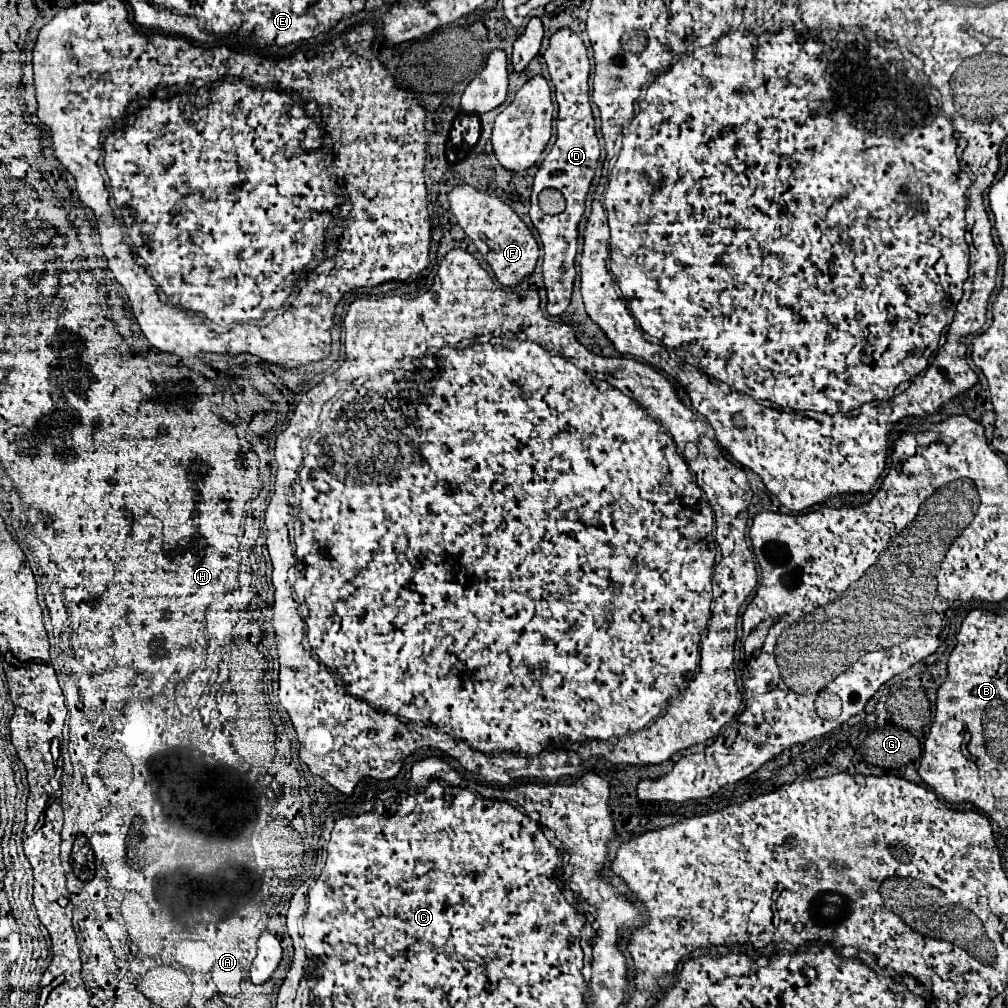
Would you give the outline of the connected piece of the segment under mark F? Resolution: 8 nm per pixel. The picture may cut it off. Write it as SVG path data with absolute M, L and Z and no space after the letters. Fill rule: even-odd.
M469 184L453 186L453 190L447 196L451 204L451 214L457 218L457 224L465 230L465 234L473 240L483 260L491 266L499 284L513 286L521 282L523 276L529 276L533 272L539 258L537 240L533 238L525 222L519 220L507 204L503 204L497 196L489 196L487 192L481 192ZM485 220L491 226L485 226Z

